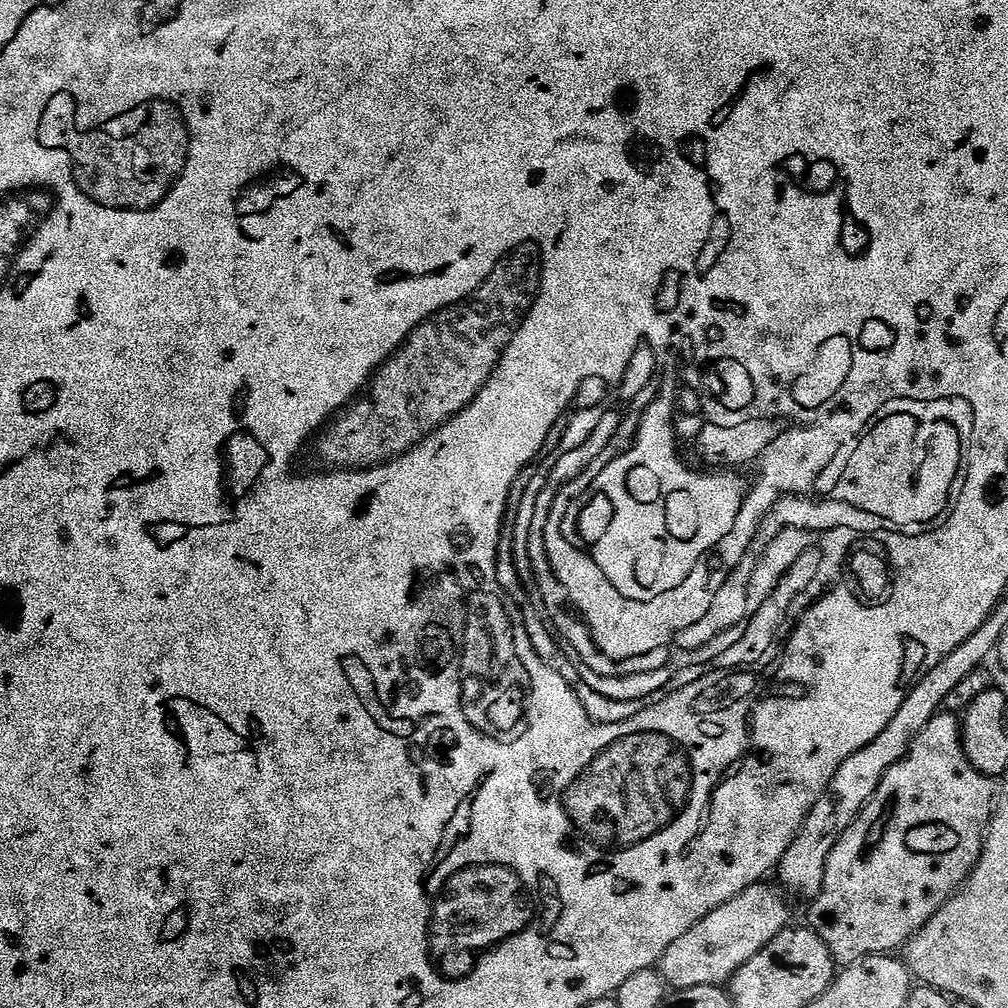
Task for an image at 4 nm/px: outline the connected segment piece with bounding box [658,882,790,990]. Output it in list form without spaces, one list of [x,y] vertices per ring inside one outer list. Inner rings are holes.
[[[761,882],[742,890],[730,902],[710,910],[702,922],[690,926],[682,938],[671,944],[670,950],[662,954],[658,971],[669,989],[679,990],[690,986],[724,986],[739,968],[746,966],[754,954],[758,954],[784,928],[789,927],[788,904],[785,893],[779,887],[771,888]]]

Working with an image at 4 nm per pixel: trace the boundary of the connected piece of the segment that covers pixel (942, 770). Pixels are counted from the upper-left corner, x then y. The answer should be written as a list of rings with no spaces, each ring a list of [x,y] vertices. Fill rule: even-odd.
[[[945,710],[934,718],[930,718],[930,722],[922,730],[922,734],[918,734],[918,738],[914,738],[908,755],[900,759],[894,766],[890,766],[890,770],[886,770],[874,798],[870,798],[870,802],[864,807],[859,818],[849,826],[846,834],[842,834],[842,838],[834,846],[834,850],[830,850],[830,858],[826,862],[826,878],[822,882],[822,890],[815,900],[811,901],[809,908],[812,909],[808,912],[809,921],[807,920],[807,923],[812,931],[818,934],[818,938],[822,938],[822,942],[826,942],[832,959],[836,961],[837,965],[847,966],[867,956],[892,954],[903,949],[904,945],[908,943],[908,939],[915,936],[918,930],[922,930],[922,926],[926,926],[926,922],[930,922],[930,918],[934,918],[934,914],[938,914],[940,907],[947,904],[964,887],[964,881],[976,869],[976,864],[984,849],[984,835],[988,832],[988,823],[992,820],[992,810],[997,795],[998,792],[993,781],[978,770],[974,770],[974,766],[966,758],[961,721],[953,713]]]

